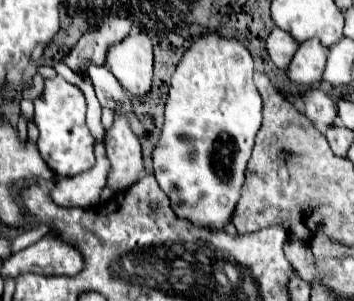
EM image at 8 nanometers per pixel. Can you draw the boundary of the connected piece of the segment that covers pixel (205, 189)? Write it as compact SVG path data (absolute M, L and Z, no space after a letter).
M217 32L203 34L193 42L171 76L171 86L165 102L165 124L159 144L153 152L155 178L161 190L169 196L177 216L187 218L195 226L215 226L223 230L239 202L245 180L245 166L251 156L255 134L261 126L261 96L253 84L253 58L243 42L221 36Z

